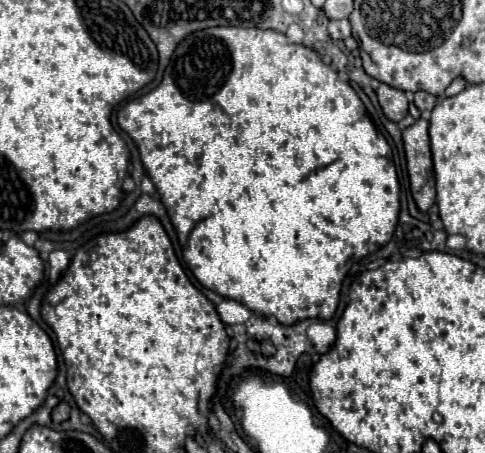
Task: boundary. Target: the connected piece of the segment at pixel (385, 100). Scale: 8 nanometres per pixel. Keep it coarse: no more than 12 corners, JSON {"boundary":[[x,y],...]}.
{"boundary":[[380,84],[376,94],[388,120],[400,122],[408,114],[402,90]]}

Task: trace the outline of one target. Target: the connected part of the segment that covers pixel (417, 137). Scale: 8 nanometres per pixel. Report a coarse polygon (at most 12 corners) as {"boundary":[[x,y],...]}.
{"boundary":[[428,122],[402,134],[410,192],[420,212],[436,198]]}

